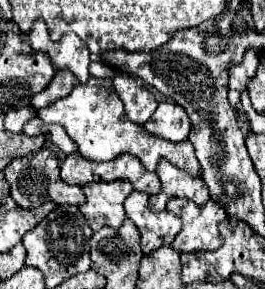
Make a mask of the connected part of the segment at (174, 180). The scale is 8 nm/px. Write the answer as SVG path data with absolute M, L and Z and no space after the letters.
M168 159L158 161L156 173L162 181L162 191L150 197L150 207L154 207L154 211L164 209L170 197L184 197L194 201L196 205L204 205L210 199L206 185L202 183L202 177L190 177L186 171L174 167Z

